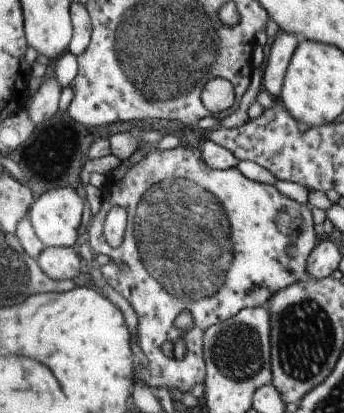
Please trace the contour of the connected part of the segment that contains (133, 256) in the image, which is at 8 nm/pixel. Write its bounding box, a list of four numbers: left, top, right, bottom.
[88,143,321,395]

